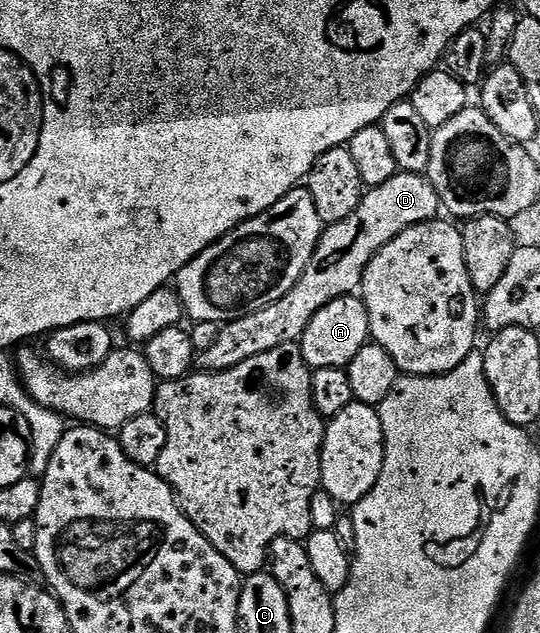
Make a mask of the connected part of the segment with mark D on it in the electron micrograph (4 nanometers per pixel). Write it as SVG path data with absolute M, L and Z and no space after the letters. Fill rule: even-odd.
M400 172L384 184L369 187L363 193L360 204L356 208L356 212L352 212L352 216L339 222L331 222L323 229L322 239L318 242L318 247L308 268L304 268L300 280L296 280L295 286L302 286L302 326L308 328L312 316L316 316L316 312L320 312L320 308L327 306L332 300L343 298L346 294L354 294L361 287L362 277L368 264L387 244L396 240L396 236L400 236L408 228L418 226L422 222L435 221L439 214L438 193L426 174Z

